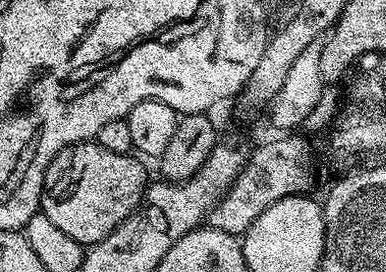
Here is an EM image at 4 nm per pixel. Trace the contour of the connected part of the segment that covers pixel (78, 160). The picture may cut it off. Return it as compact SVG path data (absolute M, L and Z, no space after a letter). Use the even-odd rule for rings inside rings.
M98 142L70 144L52 158L47 168L39 207L49 222L65 230L79 244L101 242L143 203L149 177L138 162L134 155L105 150Z

